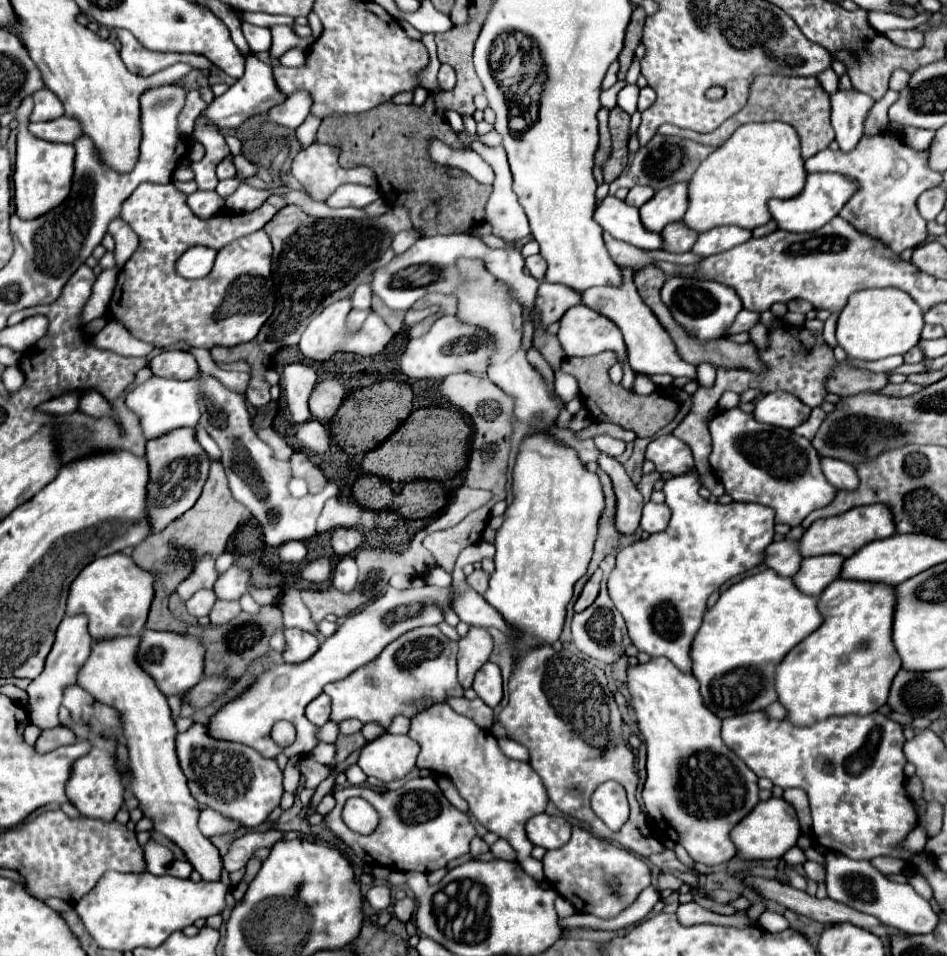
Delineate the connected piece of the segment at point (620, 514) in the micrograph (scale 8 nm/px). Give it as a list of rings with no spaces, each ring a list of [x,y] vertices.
[[[601,454],[599,466],[609,474],[617,498],[615,506],[615,528],[623,536],[631,536],[639,528],[641,508],[643,508],[643,496],[627,476],[625,468],[611,456]]]

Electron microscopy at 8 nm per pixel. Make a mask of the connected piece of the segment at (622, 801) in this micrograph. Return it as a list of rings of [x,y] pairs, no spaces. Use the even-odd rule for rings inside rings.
[[[605,782],[595,790],[595,814],[611,828],[621,830],[629,816],[629,804],[625,790],[617,782]]]

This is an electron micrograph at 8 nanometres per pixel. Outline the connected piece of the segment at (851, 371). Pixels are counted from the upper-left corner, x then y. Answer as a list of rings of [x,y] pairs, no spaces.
[[[841,362],[829,380],[829,392],[845,398],[861,392],[877,392],[889,382],[887,374],[873,374],[867,370],[853,368],[849,362]]]

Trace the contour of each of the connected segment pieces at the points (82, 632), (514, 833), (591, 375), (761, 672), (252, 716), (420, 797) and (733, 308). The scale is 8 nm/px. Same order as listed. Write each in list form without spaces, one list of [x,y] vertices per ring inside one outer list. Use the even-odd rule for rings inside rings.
[[[75,614],[75,616],[65,616],[57,628],[55,634],[55,644],[47,656],[45,670],[29,684],[27,694],[29,694],[29,704],[31,704],[31,722],[41,726],[41,728],[55,728],[59,726],[59,706],[63,698],[63,688],[69,684],[77,682],[77,670],[85,664],[91,652],[93,638],[87,632],[87,618],[85,614]]]
[[[445,702],[413,716],[409,736],[421,746],[417,766],[447,776],[467,800],[469,812],[477,818],[477,822],[489,832],[495,832],[499,838],[507,840],[517,852],[519,866],[541,882],[543,866],[539,860],[531,858],[533,844],[525,834],[527,820],[545,812],[547,808],[545,788],[541,786],[537,772],[527,762],[507,758],[489,730],[483,730],[471,718],[457,714]]]
[[[599,354],[599,356],[587,356],[587,358],[565,358],[561,370],[571,374],[579,382],[583,404],[593,414],[593,418],[597,418],[597,422],[613,422],[625,430],[633,430],[639,438],[649,438],[675,418],[679,404],[669,400],[661,392],[639,396],[635,392],[627,392],[621,384],[613,386],[607,372],[615,362],[617,360],[613,358],[613,354]]]
[[[771,568],[729,586],[717,604],[707,610],[703,626],[693,640],[693,676],[701,684],[705,706],[719,718],[729,718],[773,704],[777,700],[777,666],[793,646],[823,622],[817,604],[817,596],[799,592],[793,578],[779,576]]]
[[[423,584],[407,590],[389,588],[379,600],[369,604],[365,610],[347,616],[345,622],[337,628],[337,632],[321,644],[321,648],[317,650],[317,654],[313,654],[313,658],[309,658],[309,662],[301,662],[297,666],[279,664],[263,672],[259,680],[241,698],[229,702],[211,718],[209,734],[213,734],[213,738],[247,744],[265,758],[275,758],[281,752],[285,756],[309,754],[317,746],[319,728],[305,718],[305,706],[323,692],[325,684],[343,680],[359,666],[369,664],[383,652],[383,648],[389,642],[397,640],[401,634],[419,626],[437,626],[439,622],[443,622],[443,610],[451,608],[451,596],[453,596],[451,586],[439,588]],[[277,720],[291,720],[291,724],[297,730],[295,742],[287,748],[281,748],[269,736]]]
[[[413,778],[407,780],[401,790],[385,790],[377,792],[367,786],[347,786],[337,790],[335,794],[335,808],[325,816],[325,826],[343,840],[349,848],[353,848],[357,858],[365,864],[379,864],[385,868],[393,868],[399,872],[423,872],[429,874],[437,868],[447,866],[451,860],[469,852],[469,842],[475,836],[475,828],[469,816],[449,804],[447,798],[441,796],[439,786],[433,778]],[[347,798],[367,798],[371,806],[379,812],[379,826],[369,836],[359,836],[357,832],[349,830],[341,820],[341,810]]]
[[[667,278],[661,288],[661,300],[673,314],[673,318],[685,326],[685,330],[701,340],[725,338],[725,330],[733,324],[733,318],[741,312],[743,304],[737,292],[721,282],[713,280],[697,280],[697,278]]]

